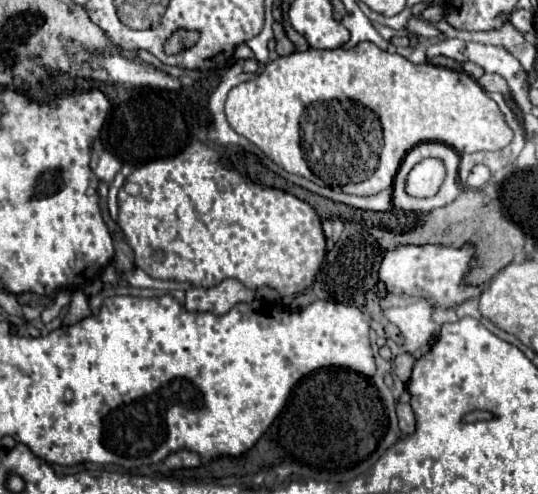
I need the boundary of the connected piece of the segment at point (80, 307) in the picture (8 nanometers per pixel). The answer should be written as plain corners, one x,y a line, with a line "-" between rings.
74,292
72,296
72,302
70,302
70,310
64,318
64,326
70,326
70,324
76,324
84,318
92,316
92,310
88,306
88,296
84,292

